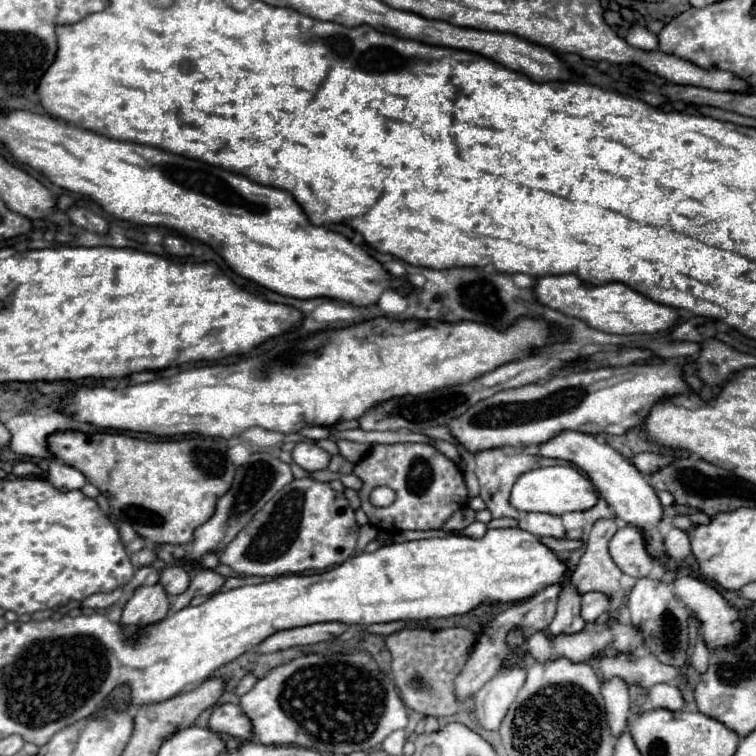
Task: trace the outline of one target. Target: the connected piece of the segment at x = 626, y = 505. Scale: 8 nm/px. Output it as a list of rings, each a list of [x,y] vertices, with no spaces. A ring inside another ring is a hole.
[[[579,431],[559,433],[551,441],[539,445],[539,455],[565,459],[565,461],[577,465],[579,469],[583,469],[587,473],[587,477],[593,481],[593,485],[597,487],[599,495],[609,503],[615,517],[625,521],[627,525],[635,525],[643,533],[649,555],[663,565],[669,561],[669,555],[663,545],[663,535],[659,531],[659,521],[663,519],[661,501],[659,501],[655,489],[649,485],[647,477],[643,473],[639,473],[631,461],[627,461],[621,453],[617,453],[607,443],[599,443],[593,435],[579,433]]]

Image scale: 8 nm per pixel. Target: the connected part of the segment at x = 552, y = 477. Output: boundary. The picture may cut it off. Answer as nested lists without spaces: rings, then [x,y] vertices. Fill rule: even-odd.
[[[557,465],[557,467],[541,467],[527,471],[517,477],[509,503],[517,511],[539,511],[539,513],[551,513],[551,515],[563,515],[569,511],[587,511],[597,503],[597,493],[587,477],[583,477],[575,467],[571,465]]]

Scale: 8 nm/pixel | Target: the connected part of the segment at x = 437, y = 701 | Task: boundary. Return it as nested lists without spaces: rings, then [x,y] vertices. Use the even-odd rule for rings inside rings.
[[[403,629],[387,637],[387,649],[391,651],[393,679],[399,689],[403,703],[431,717],[445,717],[459,711],[473,709],[473,699],[457,703],[453,695],[453,679],[469,657],[469,649],[477,641],[477,635],[469,629],[443,629],[443,631],[421,631]]]

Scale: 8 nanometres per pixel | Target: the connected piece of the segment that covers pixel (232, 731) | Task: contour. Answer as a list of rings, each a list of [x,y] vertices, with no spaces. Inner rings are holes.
[[[225,703],[225,705],[215,707],[213,715],[209,719],[209,725],[217,733],[233,735],[243,741],[253,739],[253,727],[251,727],[249,717],[243,713],[243,709],[239,705],[233,705],[233,703]]]

